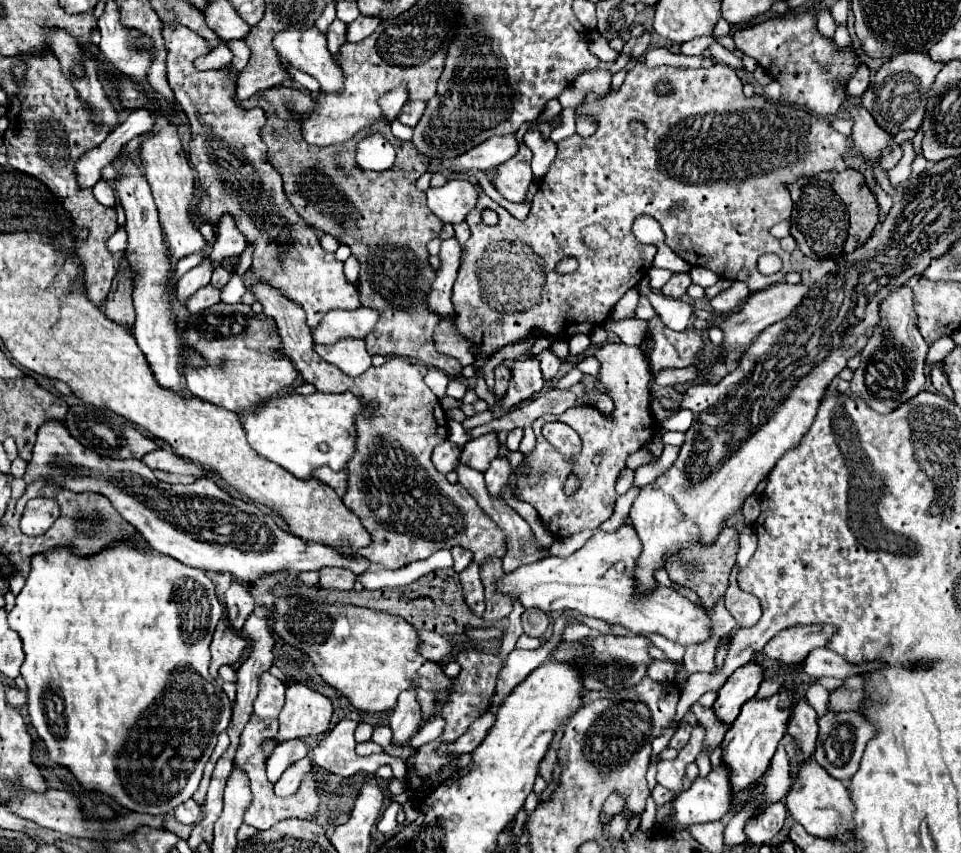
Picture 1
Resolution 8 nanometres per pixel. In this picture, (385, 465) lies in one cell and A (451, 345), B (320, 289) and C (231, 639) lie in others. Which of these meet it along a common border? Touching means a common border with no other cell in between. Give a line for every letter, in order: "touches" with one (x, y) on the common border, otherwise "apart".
A: apart
B: touches (284, 296)
C: apart

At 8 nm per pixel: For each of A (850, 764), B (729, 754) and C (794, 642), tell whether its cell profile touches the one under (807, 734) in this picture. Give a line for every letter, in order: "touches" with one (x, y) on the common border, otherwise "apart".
A: touches (816, 738)
B: touches (790, 715)
C: apart

